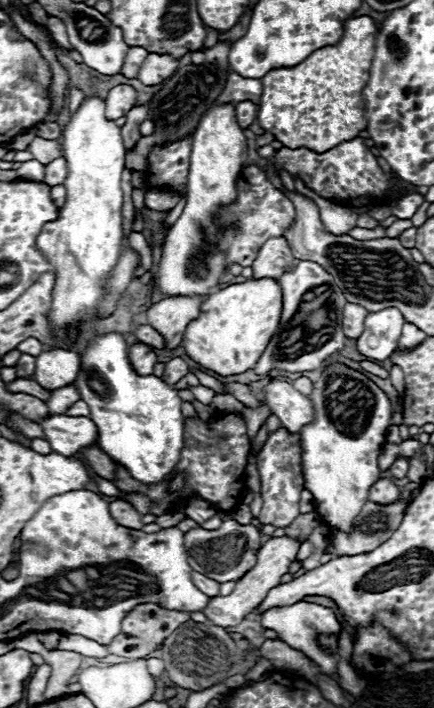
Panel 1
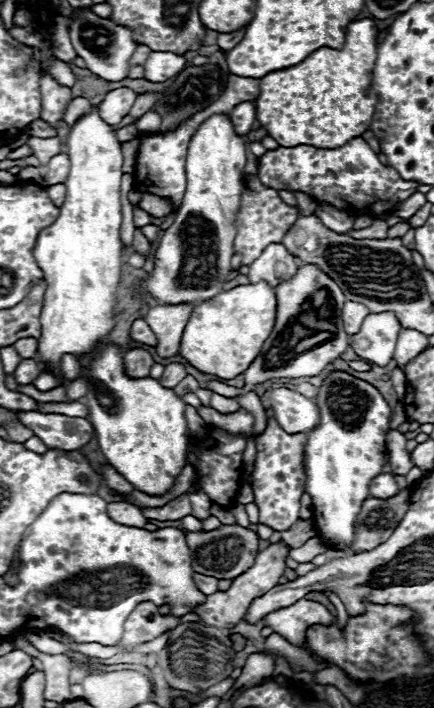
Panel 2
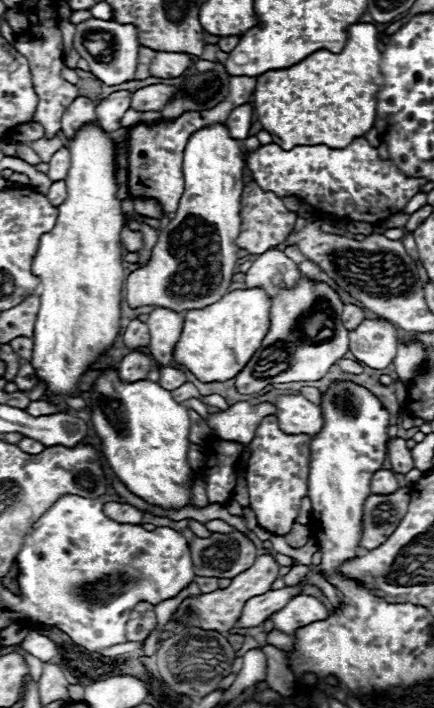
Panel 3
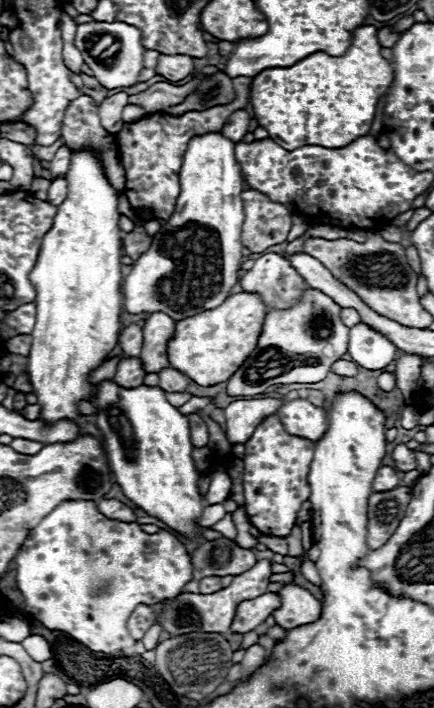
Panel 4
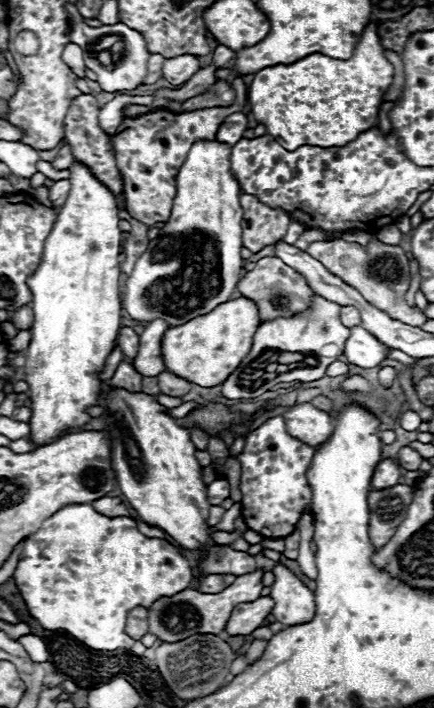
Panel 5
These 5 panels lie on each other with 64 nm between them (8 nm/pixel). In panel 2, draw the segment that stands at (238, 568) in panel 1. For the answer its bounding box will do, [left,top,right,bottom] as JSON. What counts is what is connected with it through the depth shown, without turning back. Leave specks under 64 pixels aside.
[186,526,258,580]

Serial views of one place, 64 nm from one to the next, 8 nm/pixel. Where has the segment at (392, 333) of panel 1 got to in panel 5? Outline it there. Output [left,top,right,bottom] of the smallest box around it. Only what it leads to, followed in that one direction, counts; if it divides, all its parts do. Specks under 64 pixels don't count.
[344,326,386,368]

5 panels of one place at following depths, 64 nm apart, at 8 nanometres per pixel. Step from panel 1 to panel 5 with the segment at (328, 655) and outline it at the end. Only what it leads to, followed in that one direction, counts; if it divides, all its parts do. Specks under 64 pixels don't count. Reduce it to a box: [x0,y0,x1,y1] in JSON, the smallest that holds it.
[270,562,314,626]

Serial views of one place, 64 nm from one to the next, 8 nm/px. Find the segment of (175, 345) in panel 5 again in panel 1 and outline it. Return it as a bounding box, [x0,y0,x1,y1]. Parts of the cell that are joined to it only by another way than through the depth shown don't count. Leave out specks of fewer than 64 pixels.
[182,278,282,376]

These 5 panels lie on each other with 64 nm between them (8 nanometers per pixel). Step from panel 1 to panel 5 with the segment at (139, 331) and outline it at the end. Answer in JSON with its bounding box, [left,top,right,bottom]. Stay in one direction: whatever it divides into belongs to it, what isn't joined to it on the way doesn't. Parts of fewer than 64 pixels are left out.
[118,328,140,358]

